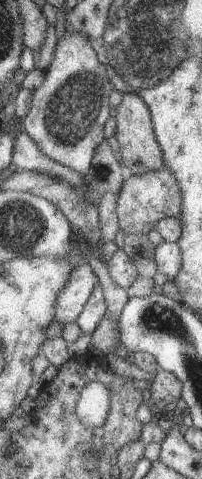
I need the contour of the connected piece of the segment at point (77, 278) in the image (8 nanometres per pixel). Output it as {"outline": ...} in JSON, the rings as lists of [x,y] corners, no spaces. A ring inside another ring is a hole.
{"outline":[[[88,262],[79,264],[70,272],[66,286],[58,292],[58,304],[54,310],[54,319],[60,322],[62,329],[68,322],[76,322],[94,288],[100,286],[99,280]]]}

